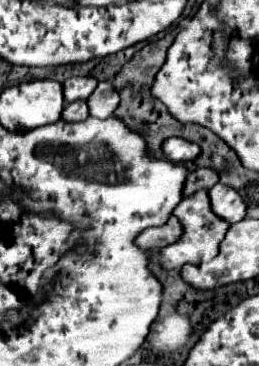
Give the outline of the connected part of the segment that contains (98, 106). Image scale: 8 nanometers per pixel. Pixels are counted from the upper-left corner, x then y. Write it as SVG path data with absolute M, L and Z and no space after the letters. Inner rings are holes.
M99 82L95 92L87 98L87 104L89 104L91 116L105 120L119 106L119 94L117 94L117 90L113 90L111 82Z

